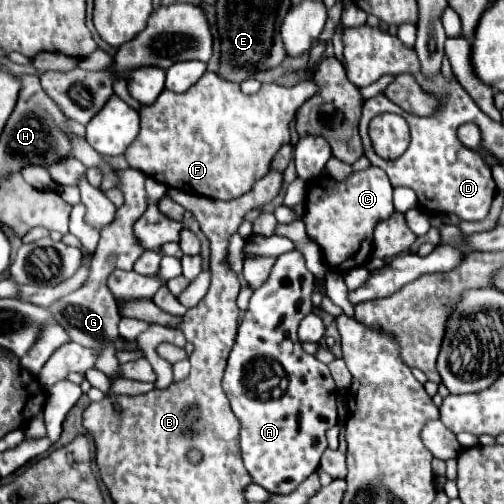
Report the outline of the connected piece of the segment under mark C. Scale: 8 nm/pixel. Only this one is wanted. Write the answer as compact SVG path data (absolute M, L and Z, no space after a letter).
M370 166L362 172L352 172L342 182L330 178L328 174L322 174L318 178L312 178L312 182L306 182L306 212L302 216L302 222L306 224L306 234L320 246L328 268L332 268L340 274L346 274L348 270L366 264L366 260L372 254L374 228L384 218L390 218L392 212L394 212L392 184L388 182L388 176L384 174L384 170L380 170L376 166Z

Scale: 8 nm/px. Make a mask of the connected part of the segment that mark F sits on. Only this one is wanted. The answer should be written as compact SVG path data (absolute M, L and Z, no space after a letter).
M204 72L204 76L186 92L176 94L164 90L154 104L140 108L140 134L136 136L136 142L128 146L124 156L130 168L142 170L150 178L170 188L180 188L188 194L200 194L218 200L238 198L246 194L256 180L268 174L270 162L278 148L290 142L290 122L294 120L296 110L302 102L316 94L316 90L316 84L312 80L306 80L292 88L262 84L256 94L246 96L238 84L226 82L214 72Z

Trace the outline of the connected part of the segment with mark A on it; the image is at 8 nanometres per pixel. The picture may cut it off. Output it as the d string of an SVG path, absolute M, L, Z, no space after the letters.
M298 250L280 254L276 258L268 282L264 282L264 286L252 294L222 380L222 388L242 424L240 448L244 466L252 480L266 488L270 494L290 494L318 468L320 456L328 446L326 430L338 422L336 386L332 374L328 366L322 364L314 354L304 352L296 334L300 320L312 310L312 288L314 276L306 268L304 256Z

